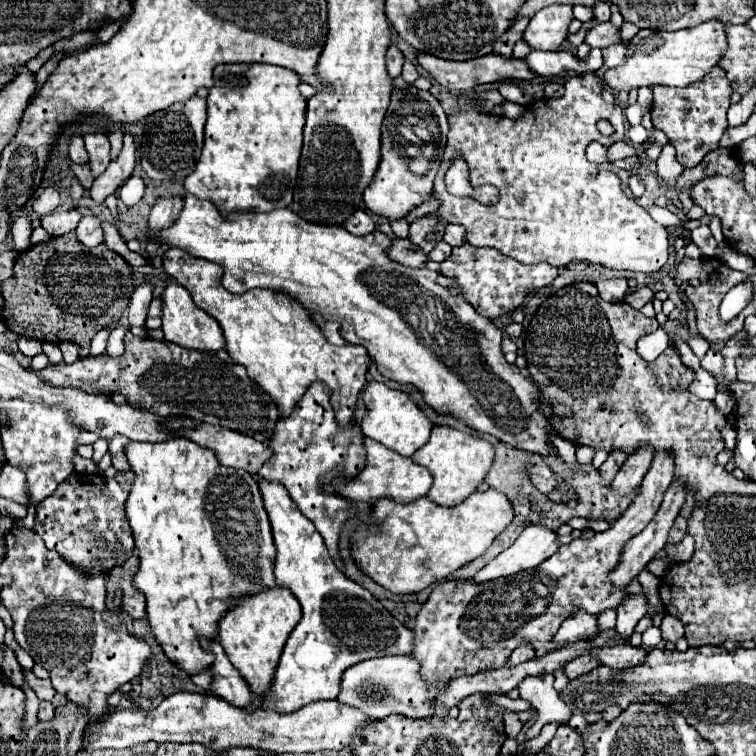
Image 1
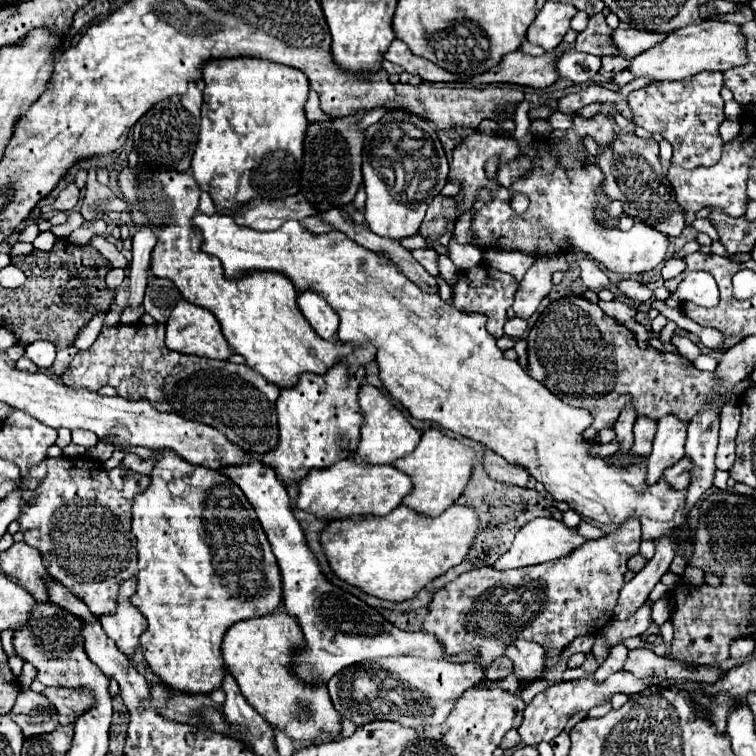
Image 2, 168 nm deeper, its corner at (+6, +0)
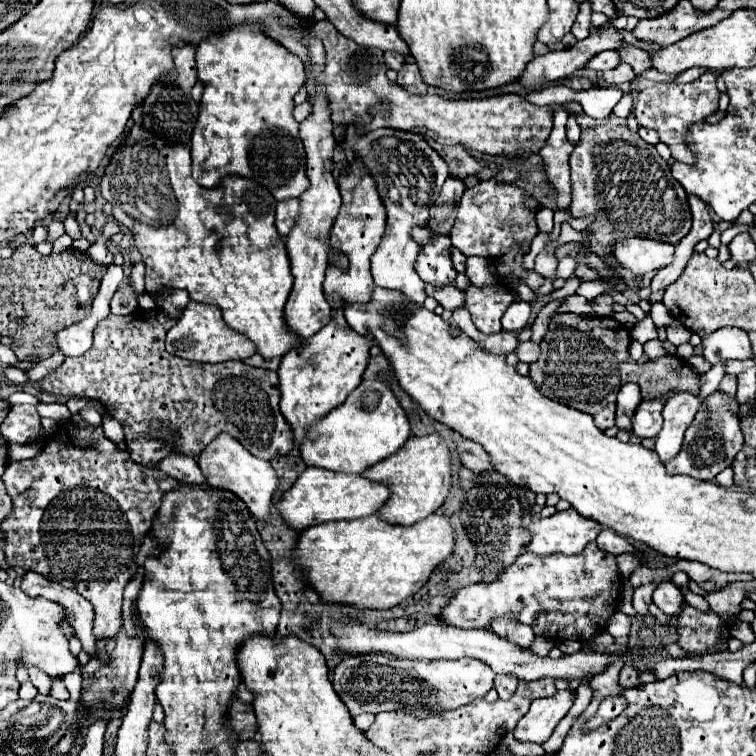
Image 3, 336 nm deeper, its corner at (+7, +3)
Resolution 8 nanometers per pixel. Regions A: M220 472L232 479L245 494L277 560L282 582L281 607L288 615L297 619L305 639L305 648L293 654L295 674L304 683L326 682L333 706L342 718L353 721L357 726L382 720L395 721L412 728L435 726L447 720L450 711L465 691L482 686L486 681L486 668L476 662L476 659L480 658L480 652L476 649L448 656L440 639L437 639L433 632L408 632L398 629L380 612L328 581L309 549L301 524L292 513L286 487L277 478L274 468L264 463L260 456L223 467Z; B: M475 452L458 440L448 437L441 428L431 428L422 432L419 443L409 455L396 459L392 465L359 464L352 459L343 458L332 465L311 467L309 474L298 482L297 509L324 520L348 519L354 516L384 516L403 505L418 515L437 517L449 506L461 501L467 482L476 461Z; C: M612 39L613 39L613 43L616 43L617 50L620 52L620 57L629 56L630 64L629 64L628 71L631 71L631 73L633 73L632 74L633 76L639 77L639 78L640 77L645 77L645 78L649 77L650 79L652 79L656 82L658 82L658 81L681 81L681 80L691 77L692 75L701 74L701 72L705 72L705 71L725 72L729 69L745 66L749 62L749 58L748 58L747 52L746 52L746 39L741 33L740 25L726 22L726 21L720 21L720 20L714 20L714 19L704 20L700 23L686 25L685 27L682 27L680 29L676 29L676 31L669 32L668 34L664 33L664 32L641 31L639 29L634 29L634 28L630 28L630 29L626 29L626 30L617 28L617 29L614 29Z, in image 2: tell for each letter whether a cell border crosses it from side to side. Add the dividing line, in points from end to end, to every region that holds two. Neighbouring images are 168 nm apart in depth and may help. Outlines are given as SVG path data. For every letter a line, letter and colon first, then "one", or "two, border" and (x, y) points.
A: two, border (475, 661), (458, 663), (413, 655), (382, 656), (346, 666), (326, 682)
B: two, border (391, 465), (401, 470), (410, 478), (412, 488), (402, 498), (402, 503)
C: two, border (668, 36), (654, 46), (630, 58)

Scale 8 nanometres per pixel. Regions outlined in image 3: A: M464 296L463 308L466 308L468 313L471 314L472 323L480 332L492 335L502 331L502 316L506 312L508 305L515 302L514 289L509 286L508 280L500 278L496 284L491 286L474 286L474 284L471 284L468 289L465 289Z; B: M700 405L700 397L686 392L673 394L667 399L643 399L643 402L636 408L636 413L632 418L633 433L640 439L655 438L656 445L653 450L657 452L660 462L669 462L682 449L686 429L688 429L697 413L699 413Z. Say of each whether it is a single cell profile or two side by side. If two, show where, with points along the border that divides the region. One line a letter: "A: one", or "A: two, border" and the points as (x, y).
A: one
B: two, border (667, 399), (662, 406), (662, 424), (655, 437)

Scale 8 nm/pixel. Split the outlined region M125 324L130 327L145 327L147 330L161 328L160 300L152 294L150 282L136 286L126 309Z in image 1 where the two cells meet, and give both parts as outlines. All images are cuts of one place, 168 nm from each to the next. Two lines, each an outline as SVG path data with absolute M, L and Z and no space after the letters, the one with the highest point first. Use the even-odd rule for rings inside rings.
M143 282L136 286L135 292L130 297L124 319L128 328L144 327L152 299L154 296L150 282Z
M156 296L150 303L144 327L147 330L154 330L156 328L161 328L161 325L162 320L160 318L160 300L159 297Z

